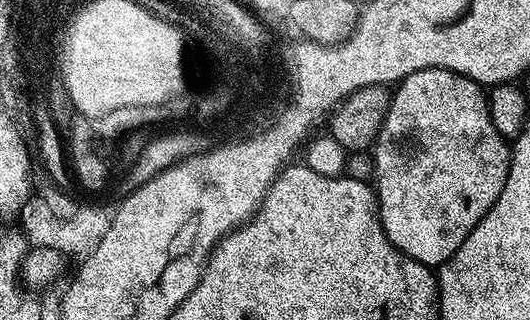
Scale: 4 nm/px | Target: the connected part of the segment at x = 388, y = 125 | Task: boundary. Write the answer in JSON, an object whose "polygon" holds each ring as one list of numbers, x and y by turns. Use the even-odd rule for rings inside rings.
{"polygon":[[423,69,404,78,395,86,392,102,386,111,386,119,378,131,371,154,374,166,376,204,380,210,380,222,390,243,394,243,396,249,402,250,405,255,412,257,418,263,429,267,439,267,452,258,454,251,458,251,458,247,462,247,462,243,466,243,470,231,474,231,474,227,480,224,481,219,490,211,490,207,498,199,498,195,502,195,502,187,508,178,510,145,506,138,498,135,498,131,490,119,488,94,485,86,449,69]]}

